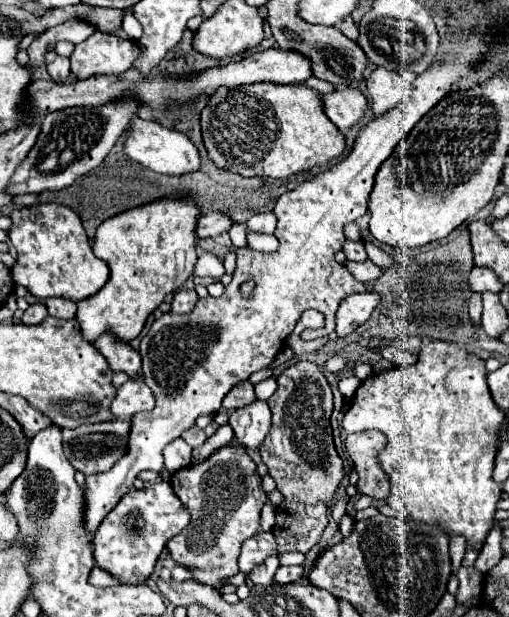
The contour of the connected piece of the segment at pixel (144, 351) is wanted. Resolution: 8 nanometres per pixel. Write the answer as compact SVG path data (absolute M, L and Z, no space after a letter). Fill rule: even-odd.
M485 19L471 27L461 49L447 55L437 55L431 69L415 79L411 101L397 105L393 113L385 113L367 123L367 127L359 131L349 157L311 181L301 183L297 189L283 193L275 201L273 213L279 215L275 229L279 249L275 253L267 255L251 251L251 247L237 249L237 269L233 273L233 281L225 287L221 297L199 299L193 313L187 313L185 317L165 313L151 325L149 333L141 339L139 351L143 357L143 375L157 397L157 405L153 411L143 411L131 417L129 447L125 455L109 471L85 477L83 525L89 533L95 533L107 513L127 491L133 489L133 481L141 471L163 469L163 449L167 443L191 429L199 415L219 411L221 401L231 387L247 381L251 373L265 369L273 361L303 311L317 309L323 313L325 325L321 329L305 329L301 337L327 337L335 329L335 311L341 299L349 293L365 291L365 285L357 281L345 265L333 259L345 243L343 229L367 213L377 169L385 157L393 153L397 141L401 141L413 125L441 97L445 97L445 93L461 89L457 79L465 75L487 51L487 43L491 41L491 23L493 19ZM249 277L255 279L257 287L255 295L245 299L239 293L239 285Z

